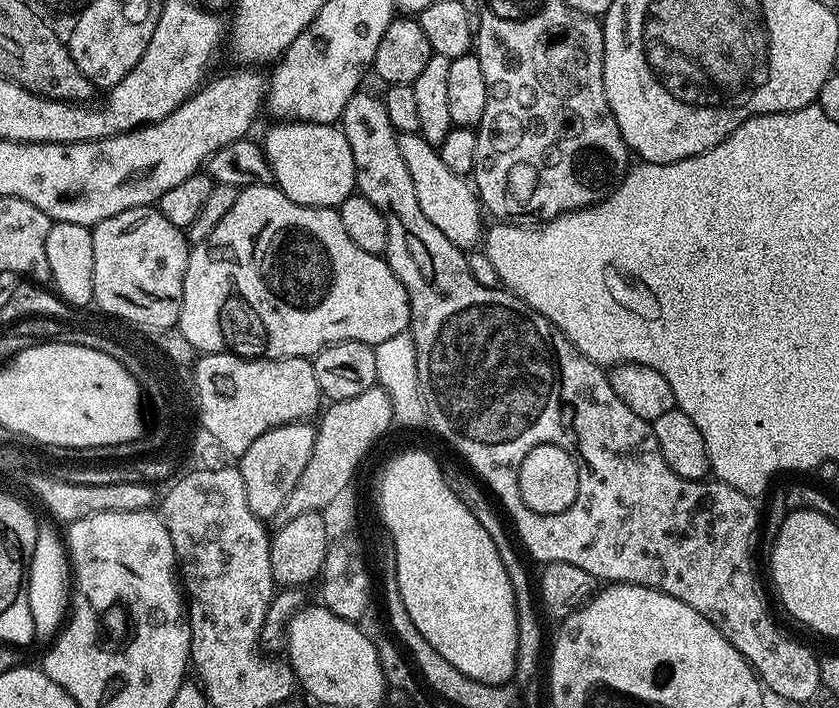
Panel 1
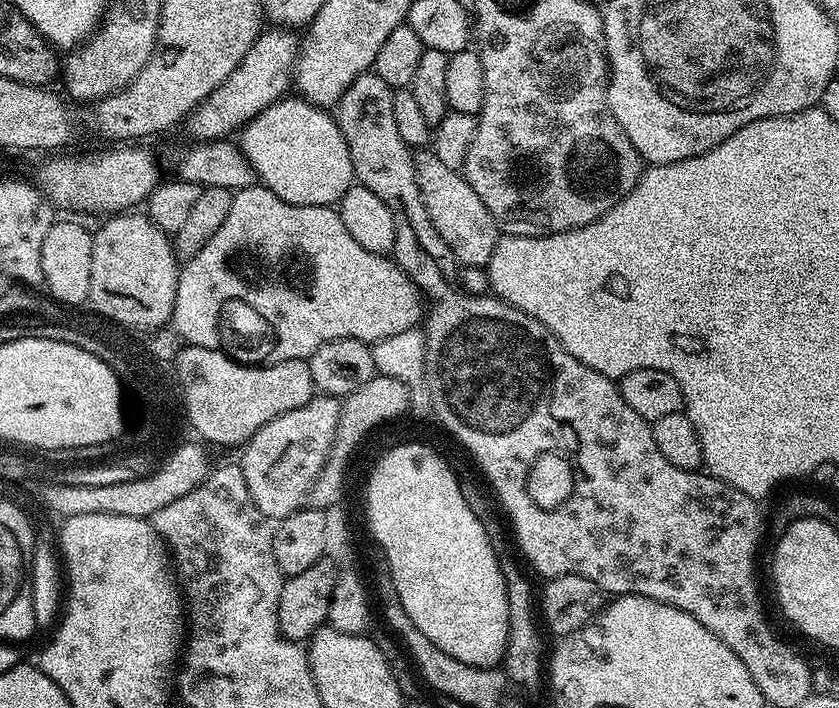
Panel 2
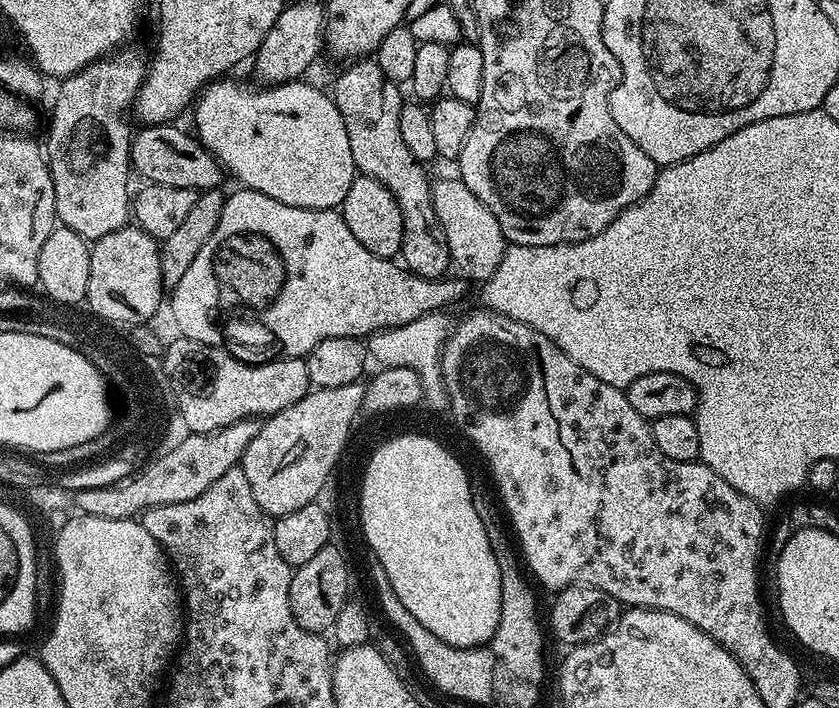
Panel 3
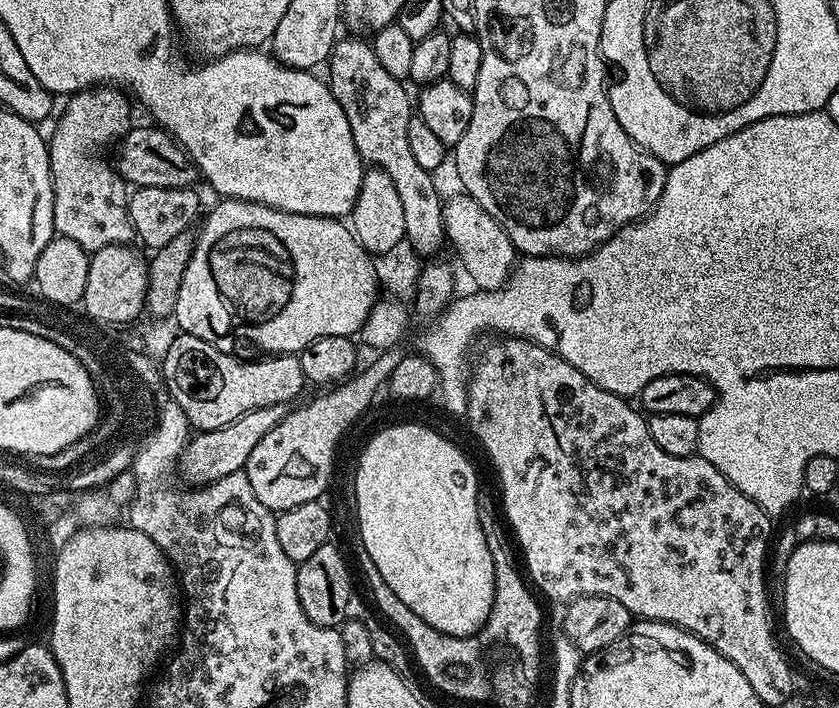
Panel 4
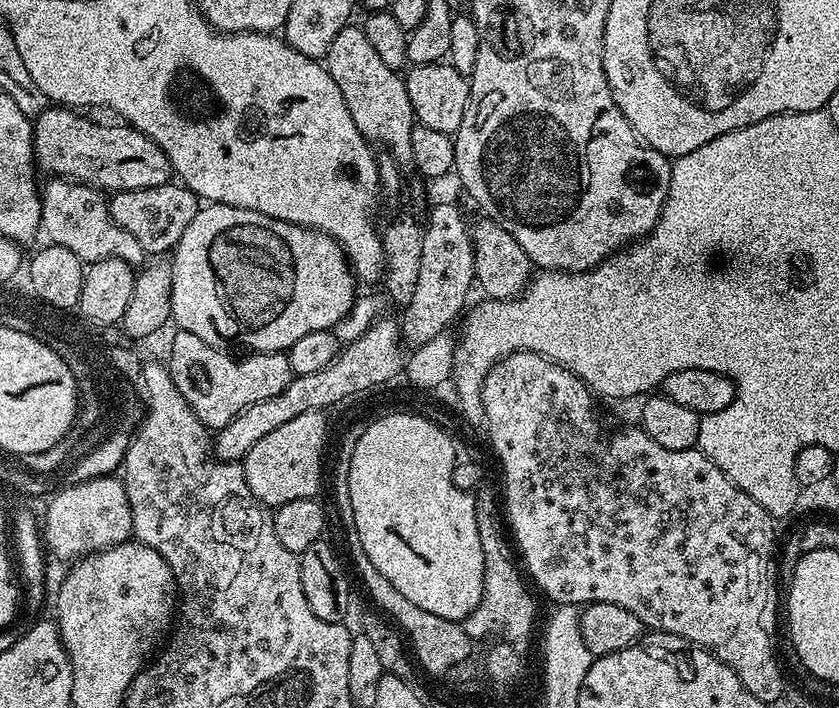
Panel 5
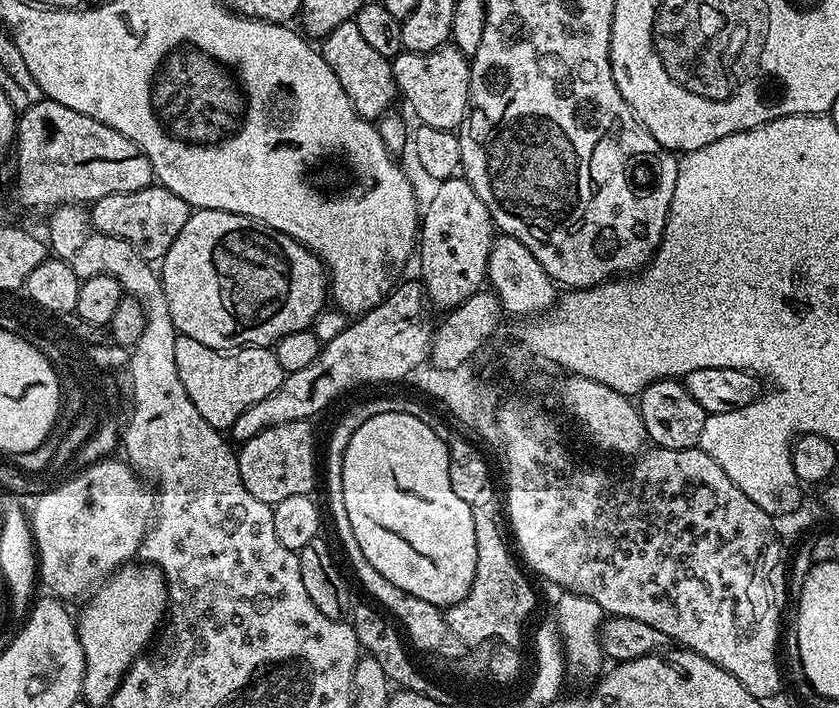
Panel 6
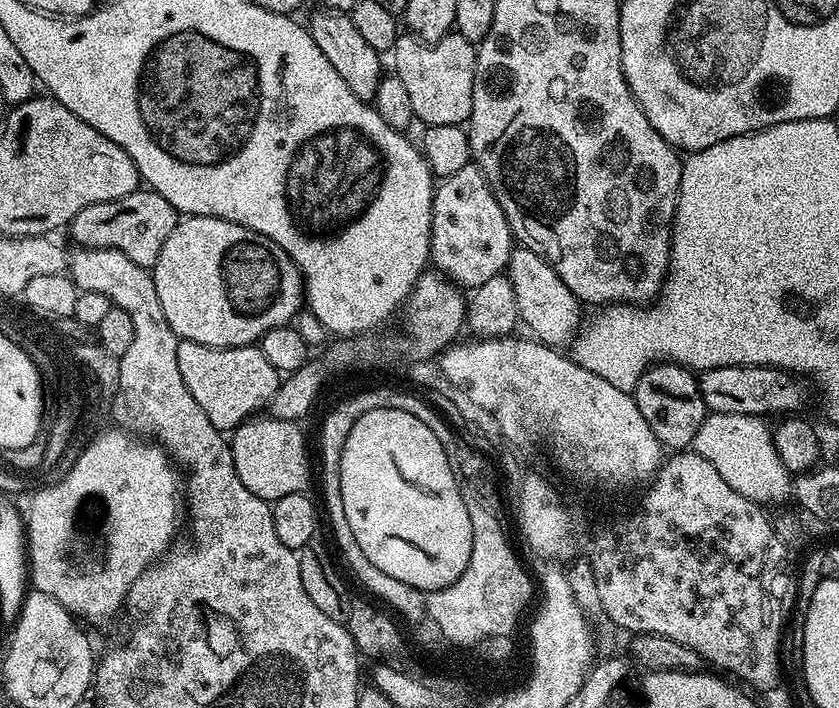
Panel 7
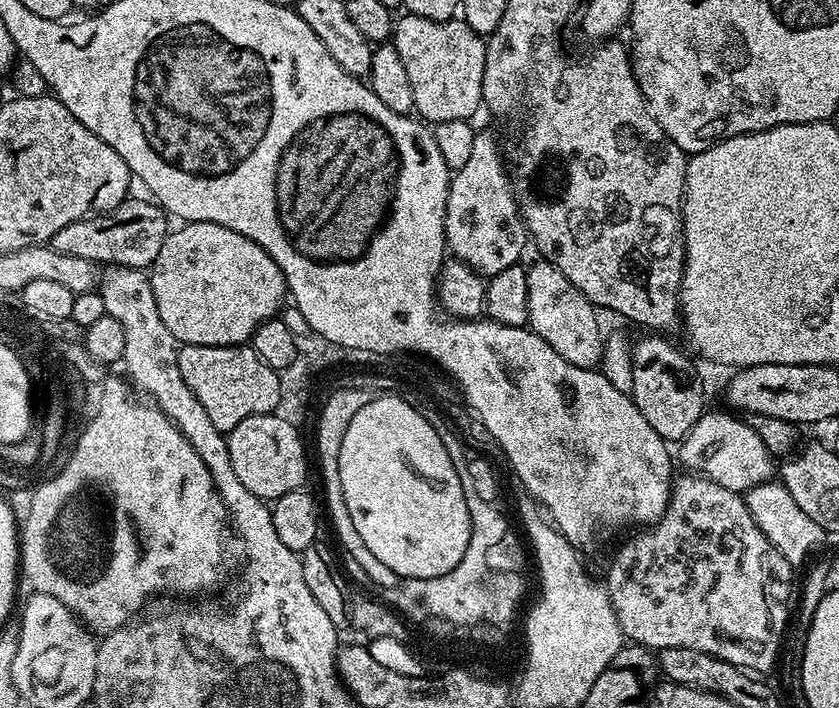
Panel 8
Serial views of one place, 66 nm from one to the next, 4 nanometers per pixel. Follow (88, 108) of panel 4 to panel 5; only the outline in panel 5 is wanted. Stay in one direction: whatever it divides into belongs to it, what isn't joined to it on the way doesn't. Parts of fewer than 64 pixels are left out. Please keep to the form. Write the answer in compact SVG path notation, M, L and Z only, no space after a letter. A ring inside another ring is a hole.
M63 178L51 179L48 185L43 185L42 199L44 201L43 216L40 219L43 235L49 241L58 246L66 246L66 250L74 250L78 258L84 261L85 265L96 264L99 260L121 260L124 264L140 266L145 263L146 253L142 246L138 246L138 238L134 234L122 230L114 222L114 218L108 212L108 203L105 193L98 188L92 188L89 184L78 184Z

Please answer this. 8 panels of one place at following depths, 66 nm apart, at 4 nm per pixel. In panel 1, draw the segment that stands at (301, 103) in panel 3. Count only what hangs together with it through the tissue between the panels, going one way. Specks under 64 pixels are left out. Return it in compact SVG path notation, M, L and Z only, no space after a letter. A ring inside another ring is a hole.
M276 122L273 125L262 139L262 147L272 167L275 187L281 188L286 198L299 204L336 208L353 195L356 186L354 154L350 154L350 142L346 142L339 127L303 122Z

